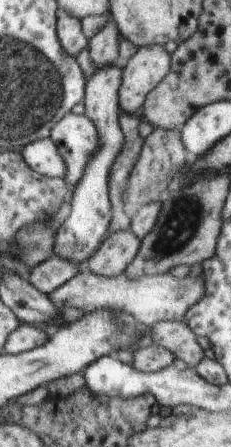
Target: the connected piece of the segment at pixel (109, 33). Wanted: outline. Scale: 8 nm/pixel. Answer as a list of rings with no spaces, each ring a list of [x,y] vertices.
[[[113,16],[107,18],[107,23],[103,29],[100,29],[87,44],[91,59],[95,61],[98,67],[107,67],[108,65],[116,65],[120,62],[118,56],[118,40],[119,28]]]

